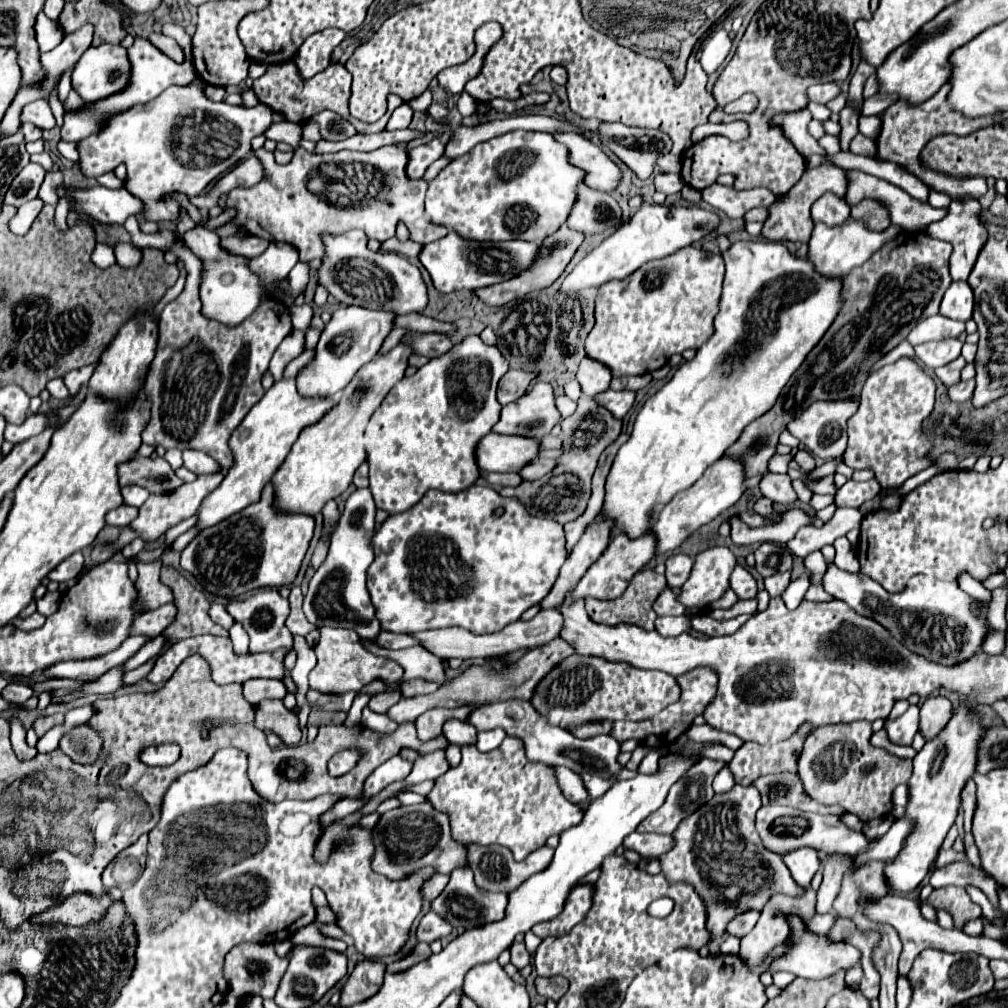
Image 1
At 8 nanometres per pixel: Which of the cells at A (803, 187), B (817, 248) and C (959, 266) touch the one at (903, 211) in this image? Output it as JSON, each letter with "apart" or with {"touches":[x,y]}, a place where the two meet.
{"A":{"touches":[847,184]},"B":{"touches":[897,225]},"C":{"touches":[938,219]}}

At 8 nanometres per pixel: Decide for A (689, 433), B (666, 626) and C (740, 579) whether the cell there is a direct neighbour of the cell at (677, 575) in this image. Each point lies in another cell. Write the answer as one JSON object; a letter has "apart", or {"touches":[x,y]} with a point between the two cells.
{"A":"apart","B":"apart","C":"apart"}

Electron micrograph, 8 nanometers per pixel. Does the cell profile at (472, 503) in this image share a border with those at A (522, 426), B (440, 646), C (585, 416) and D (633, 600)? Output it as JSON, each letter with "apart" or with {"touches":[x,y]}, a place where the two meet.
{"A":"apart","B":{"touches":[466,629]},"C":{"touches":[528,509]},"D":"apart"}

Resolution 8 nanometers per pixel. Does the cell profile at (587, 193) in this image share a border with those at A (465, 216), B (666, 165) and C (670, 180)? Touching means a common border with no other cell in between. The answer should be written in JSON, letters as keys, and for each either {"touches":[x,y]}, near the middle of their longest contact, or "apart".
{"A":{"touches":[575,202]},"B":"apart","C":"apart"}

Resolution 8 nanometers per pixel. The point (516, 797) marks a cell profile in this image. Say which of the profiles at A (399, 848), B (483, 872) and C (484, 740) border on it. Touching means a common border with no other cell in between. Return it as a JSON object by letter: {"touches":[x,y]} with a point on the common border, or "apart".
{"A":{"touches":[449,822]},"B":{"touches":[506,848]},"C":{"touches":[491,750]}}

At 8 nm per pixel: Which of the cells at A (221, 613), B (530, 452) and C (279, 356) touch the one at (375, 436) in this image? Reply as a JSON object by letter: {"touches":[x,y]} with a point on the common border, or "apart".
{"A":"apart","B":{"touches":[476,449]},"C":"apart"}

